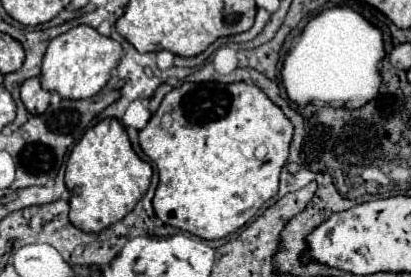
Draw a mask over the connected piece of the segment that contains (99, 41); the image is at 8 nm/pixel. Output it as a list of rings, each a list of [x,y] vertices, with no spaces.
[[[79,24],[49,42],[39,76],[41,88],[57,92],[61,98],[71,98],[71,100],[91,98],[107,84],[111,70],[119,64],[121,56],[123,48],[119,42],[115,42],[109,36],[101,36],[95,28],[87,24]]]

